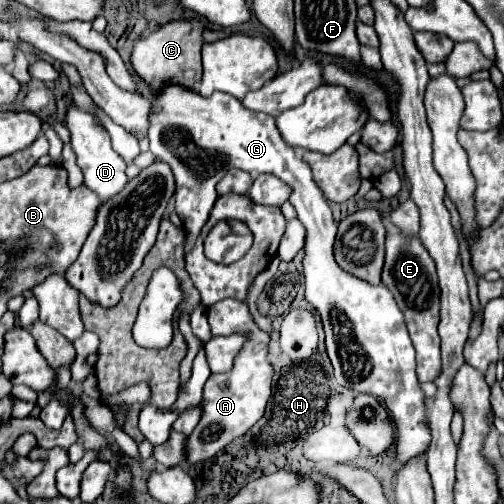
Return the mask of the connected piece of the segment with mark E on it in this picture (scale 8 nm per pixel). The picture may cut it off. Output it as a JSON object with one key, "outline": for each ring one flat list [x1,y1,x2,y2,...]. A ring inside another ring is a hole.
{"outline":[[388,233,386,237,386,263,382,271,382,281,394,295,398,307,404,313,408,333,412,345,416,349,416,363,418,363,418,379,422,383,434,381,440,371,440,337,438,337,438,315,440,315,440,287,436,281,436,267,424,245,418,237,408,237,402,233]]}

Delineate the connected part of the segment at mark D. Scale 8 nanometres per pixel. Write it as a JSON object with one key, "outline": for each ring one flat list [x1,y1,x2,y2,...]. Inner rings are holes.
{"outline":[[72,105,68,109,68,117,66,117,66,127,72,133,72,149,78,155,78,165,84,171,84,185,88,189,92,189,102,203,106,203,110,197,114,197,116,193,120,193,126,183,126,161,112,149,108,131,100,127,100,123,96,121,94,115,90,113,80,113,76,105]]}

